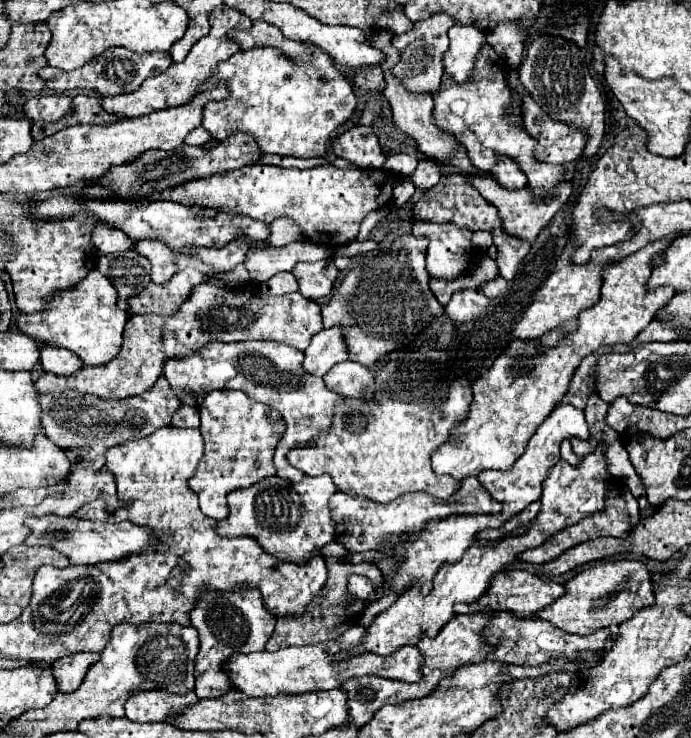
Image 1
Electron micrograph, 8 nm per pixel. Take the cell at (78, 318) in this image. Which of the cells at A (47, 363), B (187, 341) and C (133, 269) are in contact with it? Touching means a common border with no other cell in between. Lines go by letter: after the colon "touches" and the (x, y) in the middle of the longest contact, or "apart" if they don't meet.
A: touches (67, 350)
B: touches (117, 353)
C: touches (115, 288)

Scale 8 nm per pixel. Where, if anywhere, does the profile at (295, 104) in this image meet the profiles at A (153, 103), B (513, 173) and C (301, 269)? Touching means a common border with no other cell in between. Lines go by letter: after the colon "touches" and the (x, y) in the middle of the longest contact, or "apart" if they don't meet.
A: touches (215, 70)
B: apart
C: apart

